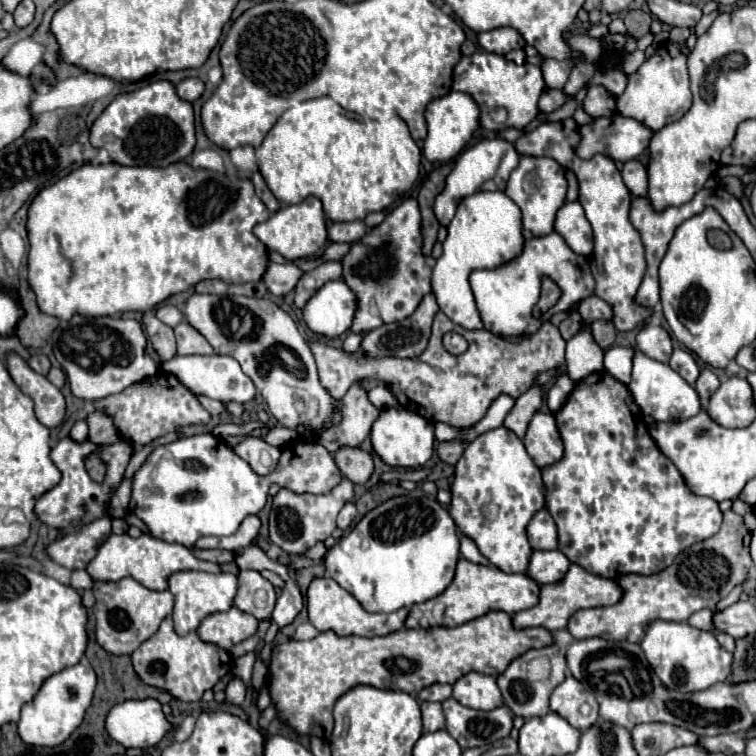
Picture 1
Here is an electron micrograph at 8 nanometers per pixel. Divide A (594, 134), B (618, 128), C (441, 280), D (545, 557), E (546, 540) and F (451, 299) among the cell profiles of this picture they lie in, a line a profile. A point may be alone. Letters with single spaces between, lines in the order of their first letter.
A B
C F
D
E

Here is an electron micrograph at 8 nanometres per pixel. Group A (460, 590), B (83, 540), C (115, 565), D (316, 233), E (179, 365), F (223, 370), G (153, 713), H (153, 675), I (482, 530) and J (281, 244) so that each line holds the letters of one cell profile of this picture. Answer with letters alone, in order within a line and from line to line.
A
B
C
D J
E F
G
H
I

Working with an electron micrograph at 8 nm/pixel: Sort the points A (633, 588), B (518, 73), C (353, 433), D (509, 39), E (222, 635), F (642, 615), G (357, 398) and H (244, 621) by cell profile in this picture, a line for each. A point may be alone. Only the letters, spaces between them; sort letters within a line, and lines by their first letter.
A F
B
C G
D
E H

